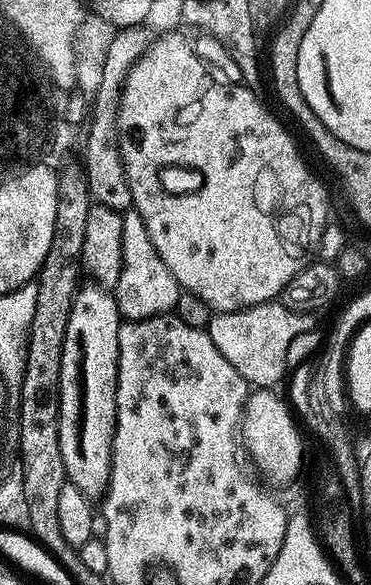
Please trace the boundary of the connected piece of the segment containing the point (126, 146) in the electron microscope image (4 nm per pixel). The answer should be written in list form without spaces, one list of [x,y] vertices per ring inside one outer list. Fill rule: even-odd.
[[[167,32],[164,36],[156,35],[148,46],[147,53],[129,70],[119,99],[119,145],[125,166],[125,178],[129,182],[131,208],[137,214],[141,214],[141,222],[145,222],[145,230],[149,230],[153,246],[157,246],[161,262],[169,266],[169,271],[173,273],[173,278],[177,278],[180,289],[201,298],[201,302],[211,307],[212,313],[236,312],[242,308],[272,303],[293,279],[293,274],[297,274],[304,266],[312,263],[319,247],[319,239],[322,238],[323,228],[329,223],[327,192],[323,189],[322,182],[307,169],[298,146],[291,141],[290,134],[279,125],[278,118],[251,93],[254,91],[250,87],[239,84],[222,84],[221,81],[214,80],[210,70],[199,61],[198,54],[191,49],[190,42],[179,32]],[[159,168],[165,168],[171,174],[195,176],[195,184],[183,188],[163,184]]]

